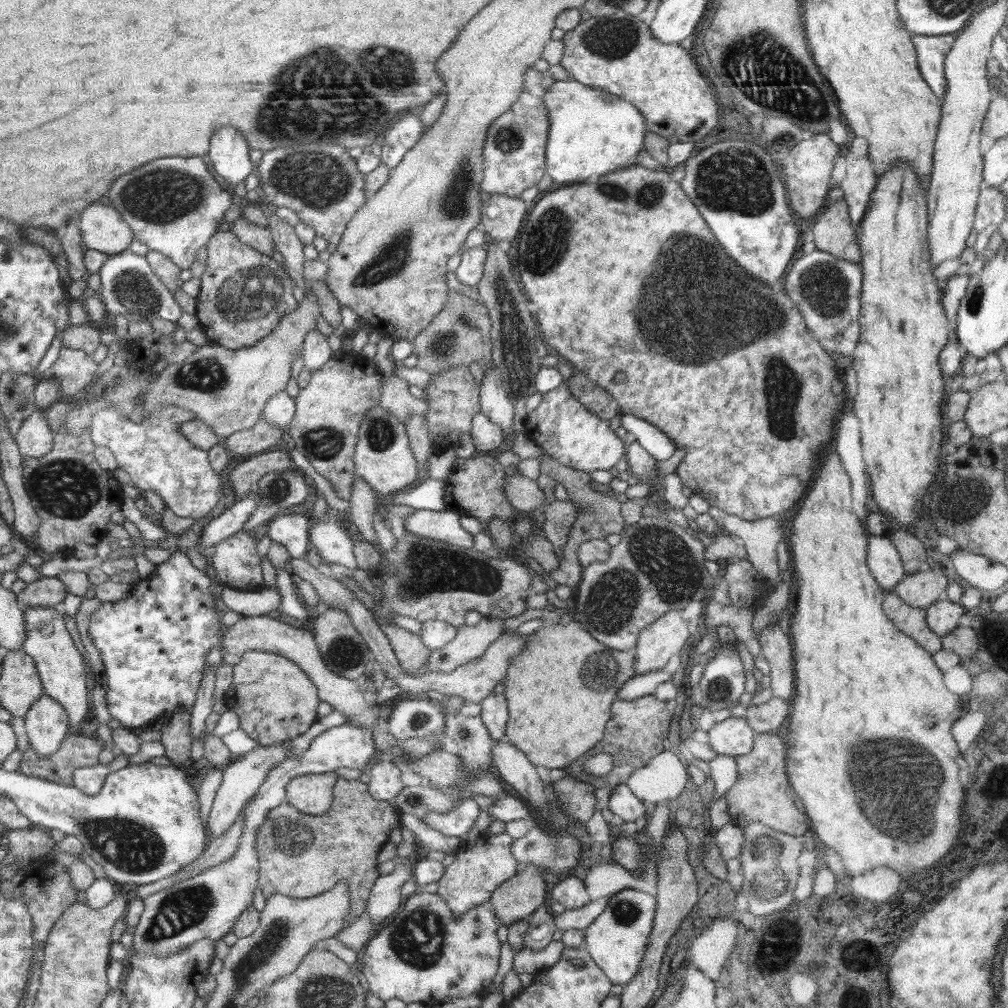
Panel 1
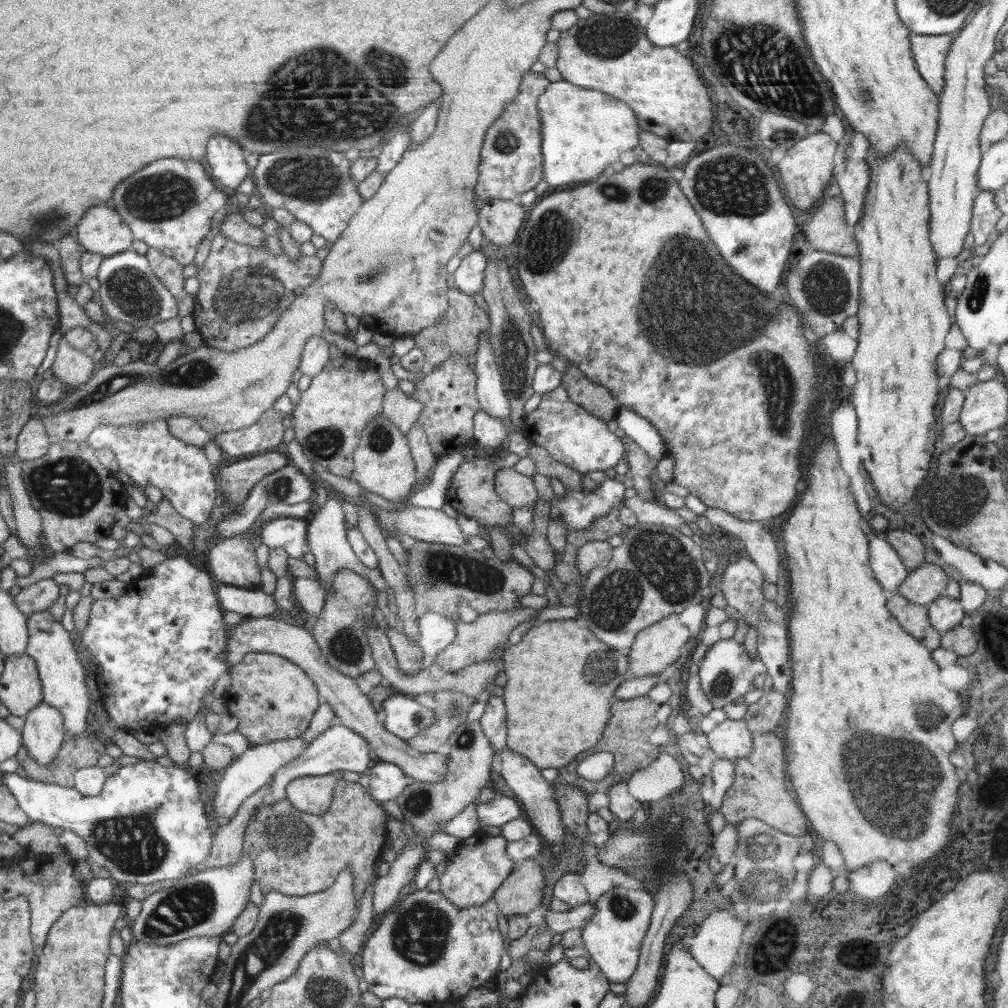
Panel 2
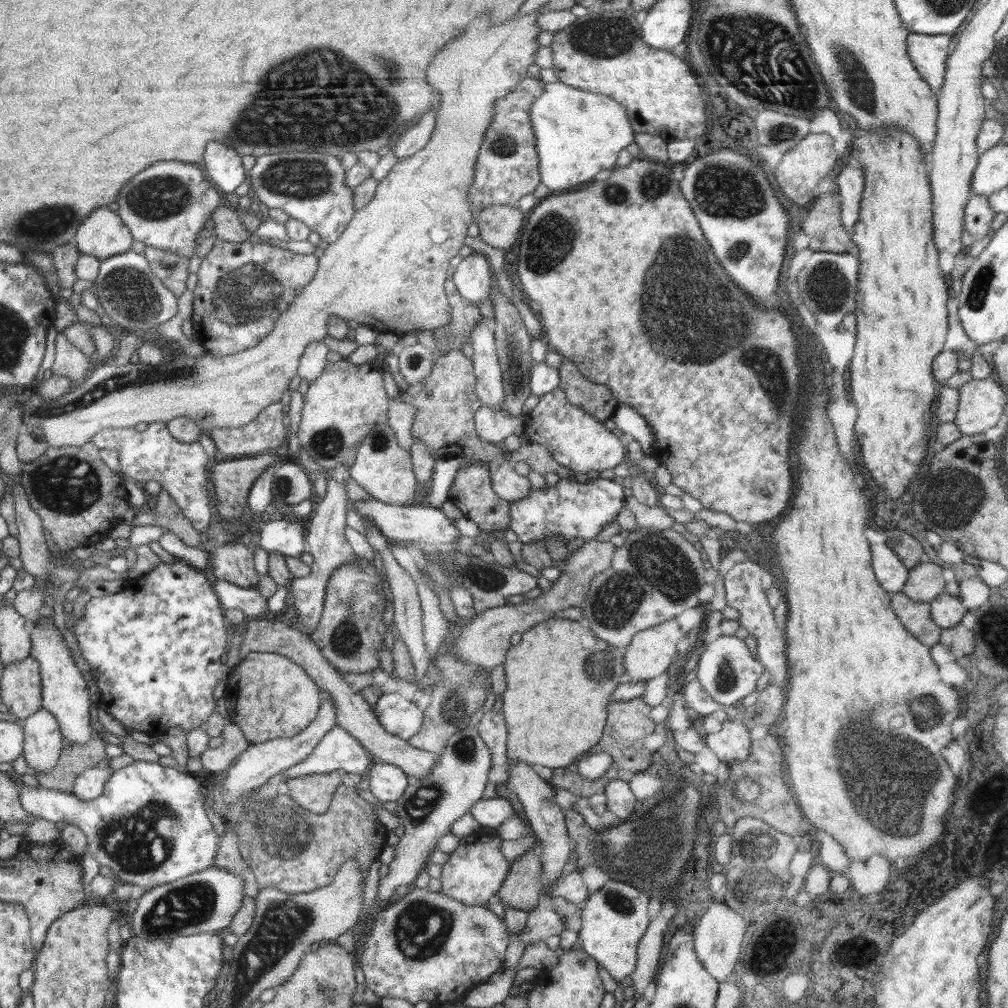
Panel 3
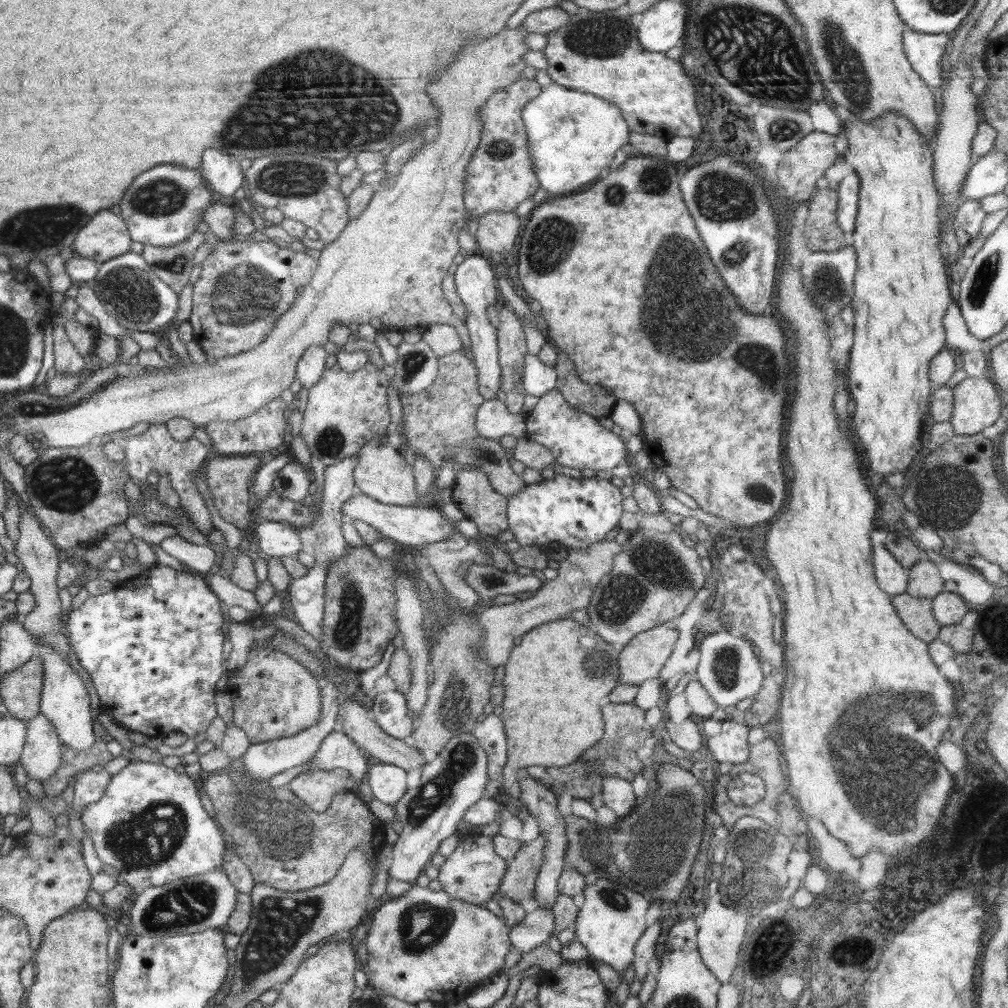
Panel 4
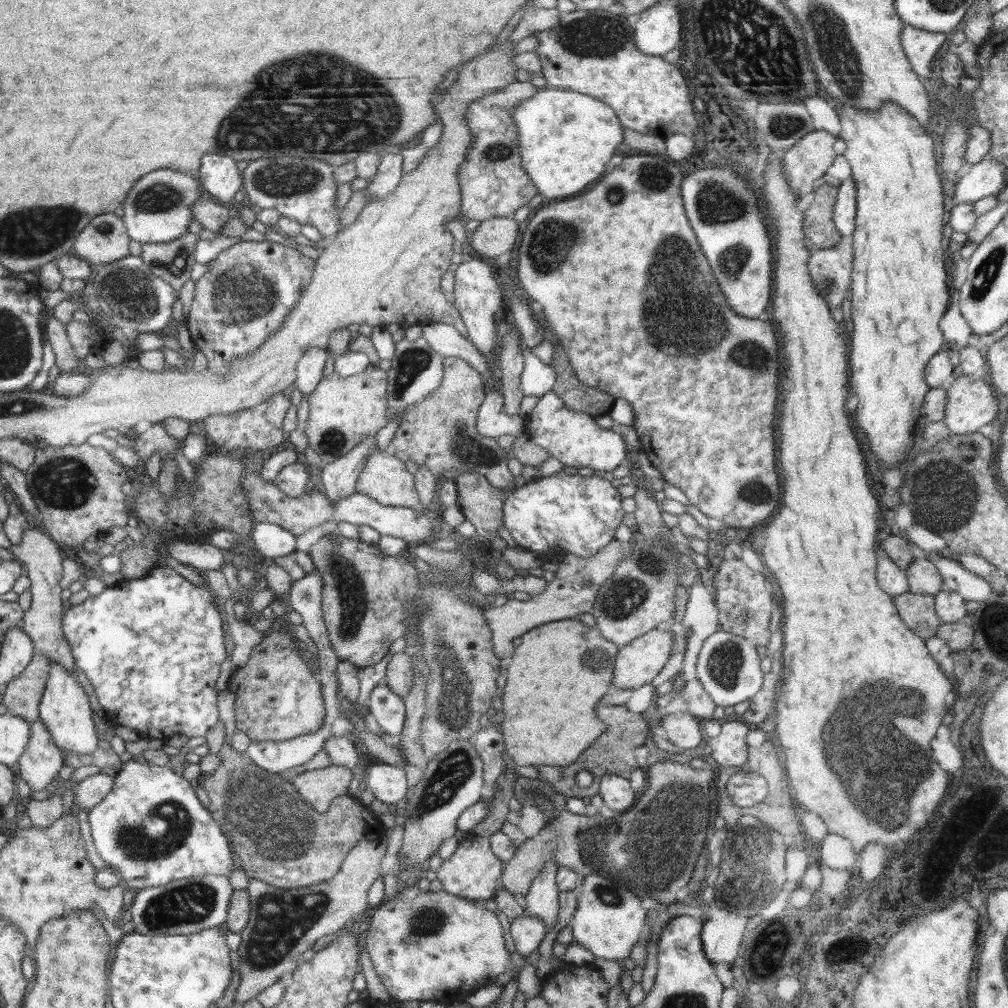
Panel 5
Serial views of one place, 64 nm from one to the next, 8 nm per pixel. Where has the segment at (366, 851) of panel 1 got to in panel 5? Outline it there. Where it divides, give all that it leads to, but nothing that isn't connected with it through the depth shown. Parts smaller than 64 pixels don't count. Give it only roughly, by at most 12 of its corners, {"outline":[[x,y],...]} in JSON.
{"outline":[[225,742],[196,783],[241,868],[280,889],[327,882],[386,834],[359,798],[318,813]]}

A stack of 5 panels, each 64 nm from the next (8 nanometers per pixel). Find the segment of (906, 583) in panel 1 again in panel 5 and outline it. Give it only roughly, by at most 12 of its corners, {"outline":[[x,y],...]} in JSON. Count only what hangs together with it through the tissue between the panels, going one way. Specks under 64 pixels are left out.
{"outline":[[914,559],[905,573],[912,593],[945,589],[929,559]]}

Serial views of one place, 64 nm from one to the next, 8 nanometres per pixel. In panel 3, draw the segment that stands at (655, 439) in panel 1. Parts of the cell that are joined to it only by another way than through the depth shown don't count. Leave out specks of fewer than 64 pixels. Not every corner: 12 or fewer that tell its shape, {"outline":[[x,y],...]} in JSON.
{"outline":[[620,403],[612,419],[652,456],[652,429],[630,406]]}

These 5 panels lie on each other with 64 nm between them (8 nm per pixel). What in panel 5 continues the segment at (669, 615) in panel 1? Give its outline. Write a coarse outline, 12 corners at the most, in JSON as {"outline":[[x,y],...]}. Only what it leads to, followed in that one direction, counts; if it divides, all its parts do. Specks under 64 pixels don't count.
{"outline":[[653,629],[620,647],[613,684],[652,682],[671,657],[671,632]]}

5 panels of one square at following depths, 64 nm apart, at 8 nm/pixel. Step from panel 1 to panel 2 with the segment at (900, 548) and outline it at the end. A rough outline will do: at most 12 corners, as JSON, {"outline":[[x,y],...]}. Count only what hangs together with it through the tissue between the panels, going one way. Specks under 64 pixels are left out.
{"outline":[[885,530],[886,542],[909,570],[926,563],[924,536]]}

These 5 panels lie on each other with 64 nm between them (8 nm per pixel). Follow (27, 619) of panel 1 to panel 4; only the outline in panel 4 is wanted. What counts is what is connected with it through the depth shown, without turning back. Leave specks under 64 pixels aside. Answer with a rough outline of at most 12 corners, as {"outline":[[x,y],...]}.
{"outline":[[37,643],[44,680],[39,704],[60,743],[96,740],[86,685],[68,658]]}

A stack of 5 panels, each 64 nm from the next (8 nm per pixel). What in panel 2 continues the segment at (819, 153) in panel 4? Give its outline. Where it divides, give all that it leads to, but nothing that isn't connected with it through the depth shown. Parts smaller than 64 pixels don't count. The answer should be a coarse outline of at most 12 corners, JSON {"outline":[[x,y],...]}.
{"outline":[[808,133],[780,160],[782,191],[810,214],[826,195],[837,142]]}

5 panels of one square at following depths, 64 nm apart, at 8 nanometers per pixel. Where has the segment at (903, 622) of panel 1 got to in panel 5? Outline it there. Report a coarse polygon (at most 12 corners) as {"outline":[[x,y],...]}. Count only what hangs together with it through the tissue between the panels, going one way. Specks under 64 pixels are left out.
{"outline":[[908,590],[894,596],[900,618],[924,640],[942,622],[935,595]]}

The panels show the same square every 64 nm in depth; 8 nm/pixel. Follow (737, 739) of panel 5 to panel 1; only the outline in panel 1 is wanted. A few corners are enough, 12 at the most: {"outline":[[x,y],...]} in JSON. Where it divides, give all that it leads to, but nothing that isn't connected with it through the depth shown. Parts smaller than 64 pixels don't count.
{"outline":[[742,717],[718,721],[708,732],[718,755],[749,754],[755,730]]}

